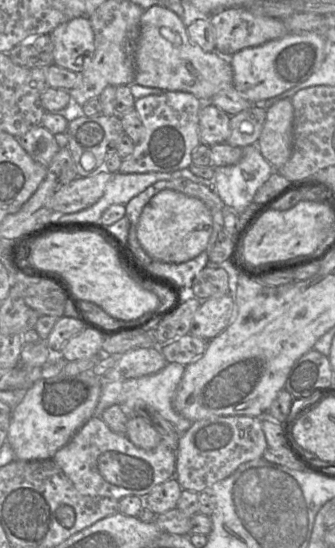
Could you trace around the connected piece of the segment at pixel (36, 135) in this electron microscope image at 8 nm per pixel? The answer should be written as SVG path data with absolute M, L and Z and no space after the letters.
M42 125L32 127L17 140L30 157L44 167L49 166L60 149L55 136Z

